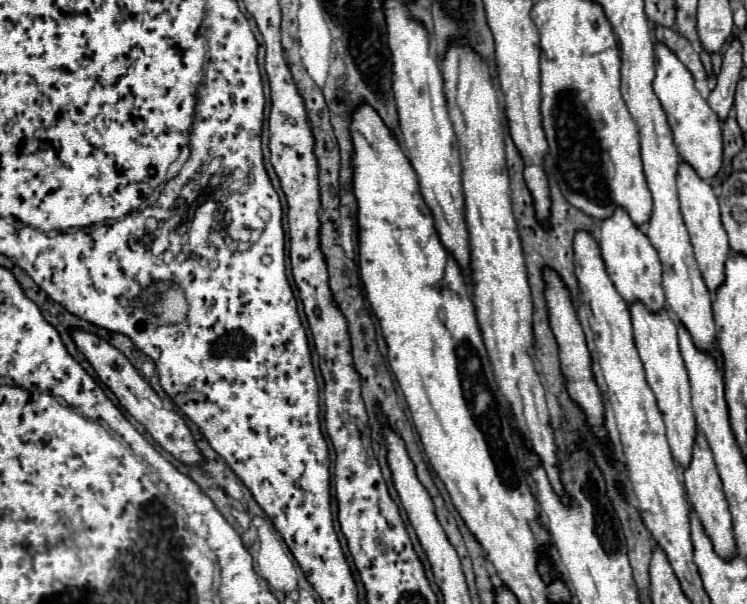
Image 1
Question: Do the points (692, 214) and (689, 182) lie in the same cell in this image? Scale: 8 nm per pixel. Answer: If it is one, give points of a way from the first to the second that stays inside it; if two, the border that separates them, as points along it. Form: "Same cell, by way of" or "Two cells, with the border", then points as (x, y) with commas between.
Same cell, by way of (697, 199)

